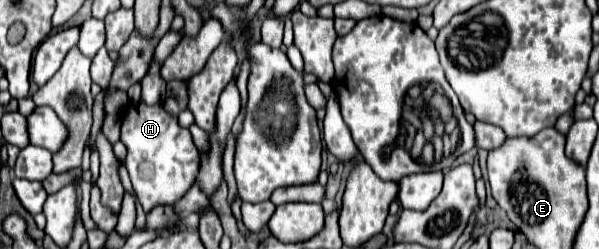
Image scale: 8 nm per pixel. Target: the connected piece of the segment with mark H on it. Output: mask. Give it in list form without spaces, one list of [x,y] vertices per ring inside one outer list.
[[[140,98],[138,104],[132,104],[128,110],[124,110],[120,142],[128,150],[124,166],[130,172],[132,188],[144,212],[148,212],[156,204],[174,204],[196,182],[200,152],[192,142],[190,130],[182,128],[178,124],[178,118],[164,110],[162,102],[148,106]]]

